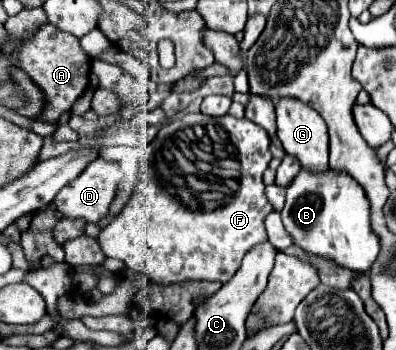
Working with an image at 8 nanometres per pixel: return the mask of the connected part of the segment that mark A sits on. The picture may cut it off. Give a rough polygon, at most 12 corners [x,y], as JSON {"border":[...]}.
{"border":[[44,24],[24,42],[22,68],[58,120],[88,88],[80,40]]}

